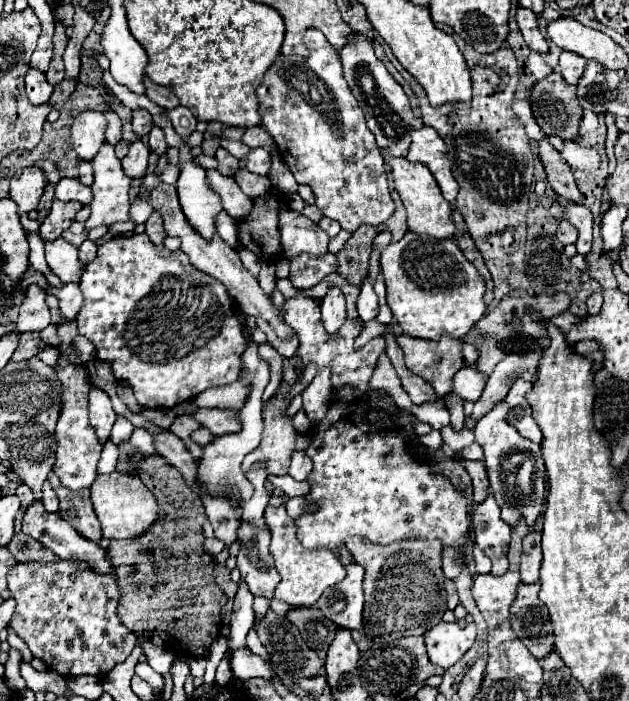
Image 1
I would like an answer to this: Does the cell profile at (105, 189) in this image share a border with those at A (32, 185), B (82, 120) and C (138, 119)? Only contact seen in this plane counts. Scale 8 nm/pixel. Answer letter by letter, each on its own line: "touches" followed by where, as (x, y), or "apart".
A: apart
B: touches (97, 151)
C: apart

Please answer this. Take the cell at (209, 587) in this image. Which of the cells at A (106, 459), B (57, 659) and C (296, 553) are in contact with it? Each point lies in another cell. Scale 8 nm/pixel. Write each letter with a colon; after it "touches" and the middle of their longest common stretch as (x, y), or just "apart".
A: touches (118, 457)
B: touches (117, 607)
C: apart

